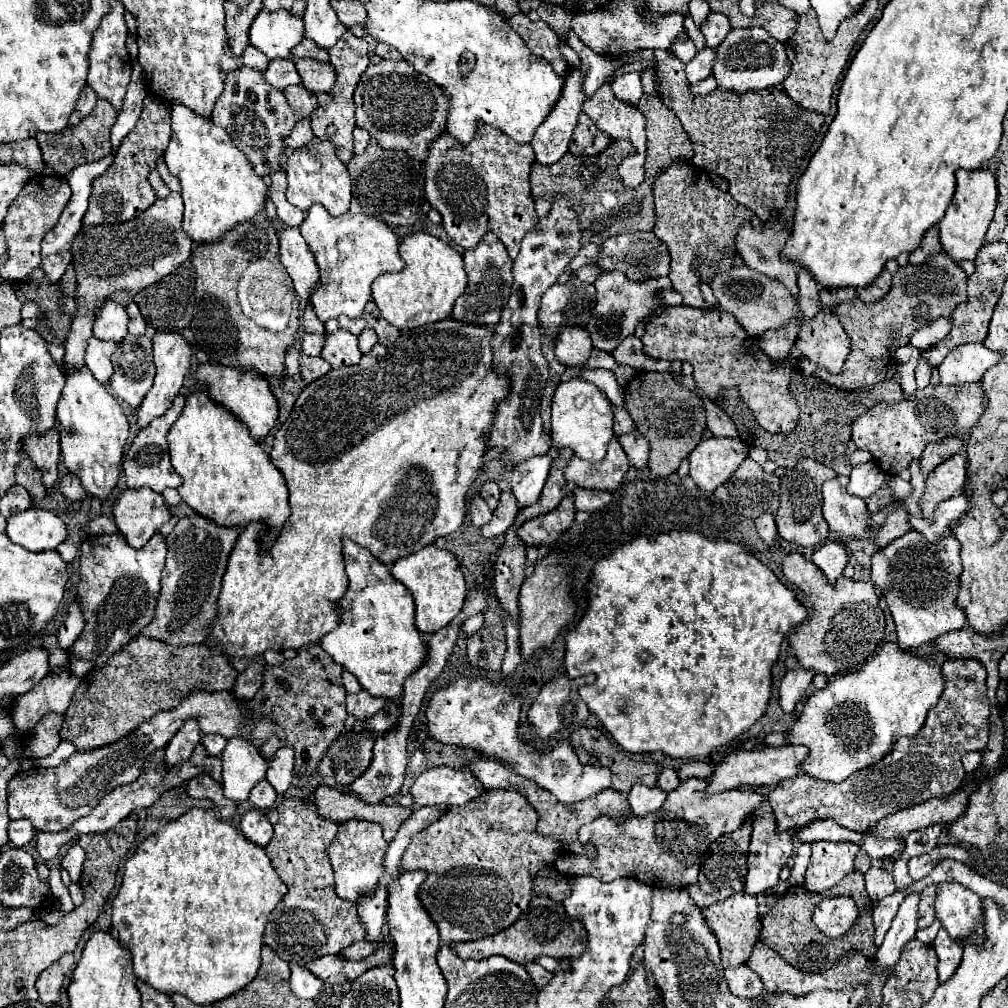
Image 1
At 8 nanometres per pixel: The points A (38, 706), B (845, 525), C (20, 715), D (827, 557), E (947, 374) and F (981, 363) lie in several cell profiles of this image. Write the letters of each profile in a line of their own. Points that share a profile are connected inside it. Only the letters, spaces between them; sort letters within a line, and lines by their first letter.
A C
B
D
E F

